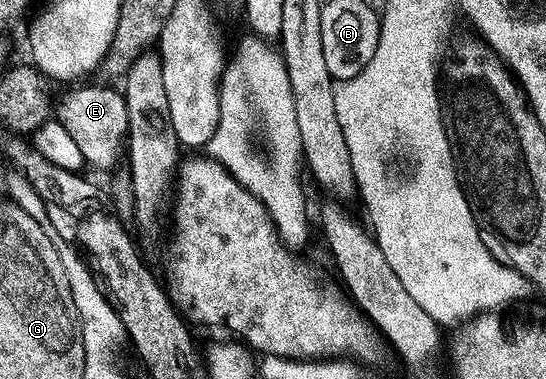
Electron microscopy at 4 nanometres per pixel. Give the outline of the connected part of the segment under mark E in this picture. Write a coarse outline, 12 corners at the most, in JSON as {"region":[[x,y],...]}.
{"region":[[84,86],[54,106],[89,167],[108,170],[126,150],[119,89]]}

